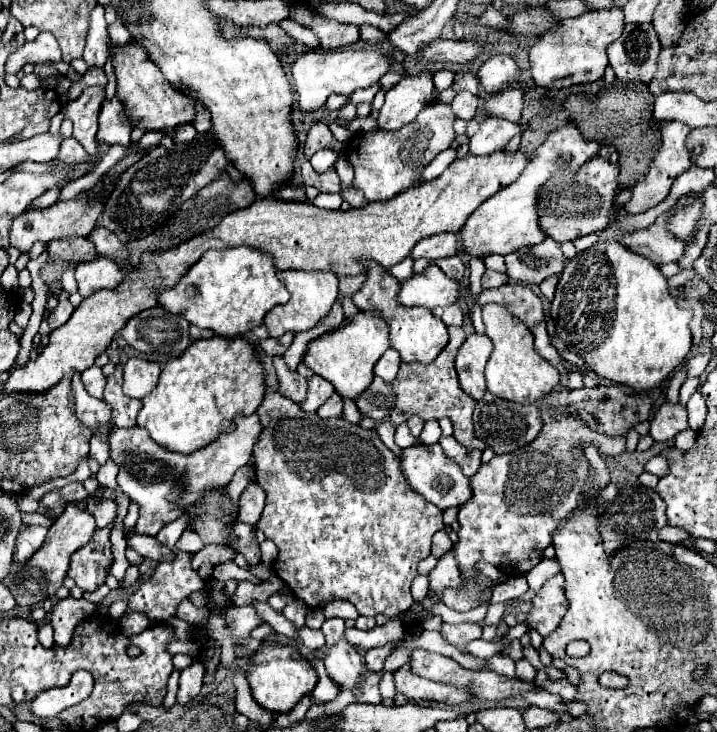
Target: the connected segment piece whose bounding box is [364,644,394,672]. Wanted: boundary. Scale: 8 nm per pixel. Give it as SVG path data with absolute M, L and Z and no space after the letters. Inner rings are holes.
M386 644L382 648L372 648L364 654L364 660L366 660L366 668L372 670L372 672L380 672L382 666L384 666L384 660L386 656L390 654L390 650L394 648L394 644Z

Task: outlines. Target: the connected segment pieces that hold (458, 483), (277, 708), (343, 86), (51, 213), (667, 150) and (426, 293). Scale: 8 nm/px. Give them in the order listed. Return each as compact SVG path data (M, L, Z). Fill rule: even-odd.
M416 444L402 450L402 472L414 492L418 492L420 496L424 496L424 500L436 504L442 510L452 508L452 506L464 506L472 498L470 478L462 474L462 468L454 460L444 456L438 444L434 446Z
M262 642L260 650L252 656L252 664L246 672L246 678L252 688L254 700L264 708L274 714L288 714L304 696L310 696L316 682L318 674L312 668L312 664L300 656L300 652L292 646L278 646L278 644L268 644Z
M340 50L340 52L306 52L292 64L292 78L296 80L296 96L300 112L314 112L324 106L330 94L352 94L356 88L366 88L388 72L392 58L378 50Z
M100 192L96 196L92 196L92 200L94 202L88 204L84 198L72 198L68 202L56 202L48 208L42 208L42 210L26 210L24 214L20 214L12 220L10 246L18 248L20 252L28 252L34 242L48 244L50 240L64 240L64 238L70 238L70 236L84 236L86 238L94 230L96 220L102 212Z
M660 120L660 122L656 122L656 126L658 126L658 130L660 130L660 134L662 134L662 144L660 144L660 148L658 148L658 156L656 156L656 158L652 160L652 164L650 164L650 170L648 170L646 178L634 184L634 188L632 188L632 200L624 204L624 208L626 208L630 214L638 214L638 212L644 212L644 210L648 210L648 208L660 204L660 202L668 196L672 182L674 182L682 172L686 172L686 170L692 166L692 162L690 162L690 152L688 152L688 148L686 148L686 138L688 138L688 134L690 134L690 126L684 124L684 122L678 122L678 120Z
M430 264L422 274L414 274L404 284L396 300L402 306L450 306L458 300L458 282L450 280L436 264Z

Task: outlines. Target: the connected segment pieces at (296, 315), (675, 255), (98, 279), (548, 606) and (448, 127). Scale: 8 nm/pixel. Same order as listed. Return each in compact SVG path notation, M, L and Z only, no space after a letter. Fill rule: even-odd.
M284 270L284 272L278 272L280 280L284 280L286 288L290 290L292 298L288 300L288 304L284 306L276 306L272 308L266 318L264 318L264 326L268 328L268 334L278 338L286 332L304 332L304 330L310 330L314 328L322 318L326 318L330 314L330 308L336 300L336 294L338 294L338 276L334 272L320 272L320 270ZM324 274L326 274L326 292L324 292Z
M654 222L646 230L636 230L634 234L626 234L616 240L626 244L628 248L634 248L634 252L654 260L654 264L678 262L684 254L682 240L674 240L674 236L666 236L666 228L662 228L662 224L658 222Z
M96 258L76 266L78 292L86 298L98 290L114 290L122 284L124 272L110 258Z
M556 574L546 580L546 584L536 592L532 600L532 610L528 612L530 628L538 630L542 636L548 636L568 610L568 600L564 596L564 576Z
M432 102L418 118L410 124L406 124L400 130L370 130L360 132L348 140L348 160L352 156L352 166L356 172L354 188L360 188L368 202L380 202L390 200L398 192L404 192L410 188L414 180L420 178L422 168L434 160L442 150L448 150L452 142L456 140L456 132L452 130L456 116L450 108L450 104L444 102Z

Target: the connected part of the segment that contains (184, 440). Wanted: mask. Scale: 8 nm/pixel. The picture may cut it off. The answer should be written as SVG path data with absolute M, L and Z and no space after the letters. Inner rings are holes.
M214 336L208 340L192 342L178 358L164 364L156 388L142 398L142 410L138 412L138 426L146 428L150 438L170 452L192 454L204 448L218 436L218 432L234 430L234 418L238 414L250 416L256 412L264 396L264 366L258 362L254 344L246 338L222 338Z

